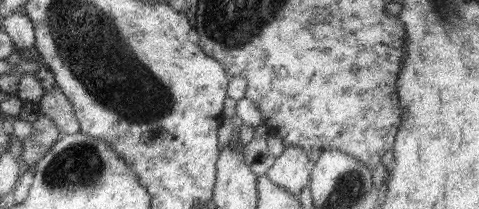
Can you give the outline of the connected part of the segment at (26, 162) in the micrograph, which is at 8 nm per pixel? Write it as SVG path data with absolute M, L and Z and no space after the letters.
M40 112L37 120L31 124L33 124L32 137L22 142L24 151L20 162L24 170L34 171L36 164L49 152L63 131L47 115Z

